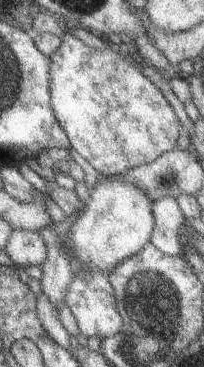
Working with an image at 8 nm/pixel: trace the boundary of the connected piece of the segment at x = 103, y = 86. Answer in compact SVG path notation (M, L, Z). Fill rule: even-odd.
M64 33L60 38L61 41L57 46L57 49L48 57L49 101L50 107L54 113L55 121L67 136L71 149L73 149L77 155L81 155L81 157L83 157L83 159L85 159L85 161L87 161L87 163L89 163L99 175L115 176L121 172L127 171L129 168L149 163L151 160L159 157L162 153L172 150L175 147L175 141L178 139L179 133L183 132L183 127L159 89L151 83L147 77L141 74L139 67L137 68L133 63L131 64L131 56L125 57L121 53L116 53L115 47L110 45L108 46L108 49L103 50L91 48L90 46L83 44L80 39L68 33Z

